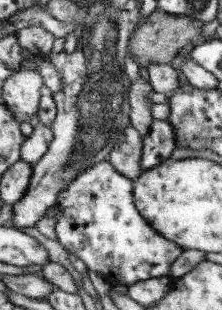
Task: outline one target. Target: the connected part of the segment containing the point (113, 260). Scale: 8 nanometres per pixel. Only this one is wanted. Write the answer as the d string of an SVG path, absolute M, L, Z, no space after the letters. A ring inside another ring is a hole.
M110 160L97 162L95 166L83 170L67 190L59 196L58 213L55 231L58 242L71 256L79 257L88 270L99 272L113 286L131 286L147 279L161 278L171 274L171 264L183 254L181 245L163 237L151 223L143 217L142 211L134 199L134 179L121 174Z

